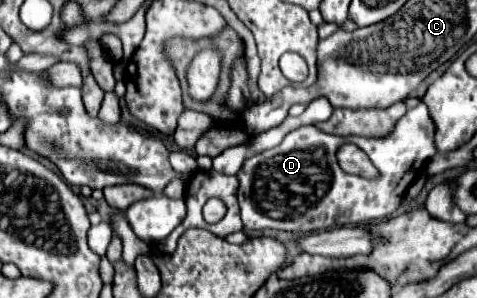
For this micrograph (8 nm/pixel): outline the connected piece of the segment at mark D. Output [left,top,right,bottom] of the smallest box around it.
[239,102,435,234]

